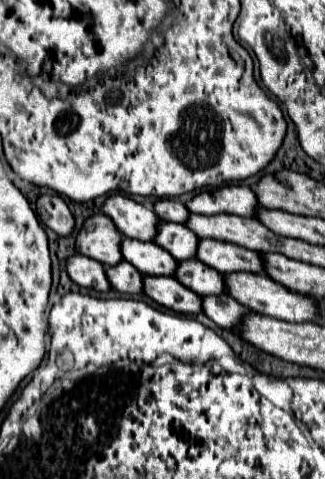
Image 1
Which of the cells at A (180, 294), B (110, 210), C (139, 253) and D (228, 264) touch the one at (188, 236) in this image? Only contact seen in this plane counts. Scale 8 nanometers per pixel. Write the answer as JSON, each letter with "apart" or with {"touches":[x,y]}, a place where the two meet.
{"A":"apart","B":{"touches":[155,231]},"C":{"touches":[165,250]},"D":{"touches":[196,247]}}

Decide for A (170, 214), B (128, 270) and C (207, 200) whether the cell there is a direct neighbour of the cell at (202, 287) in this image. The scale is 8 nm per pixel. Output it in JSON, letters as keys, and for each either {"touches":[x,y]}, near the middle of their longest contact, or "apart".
{"A":"apart","B":"apart","C":"apart"}

